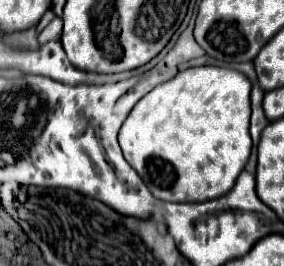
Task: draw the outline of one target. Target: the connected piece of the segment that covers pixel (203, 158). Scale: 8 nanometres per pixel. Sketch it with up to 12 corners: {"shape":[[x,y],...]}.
{"shape":[[179,72],[119,146],[155,198],[231,190],[251,152],[245,74]]}

